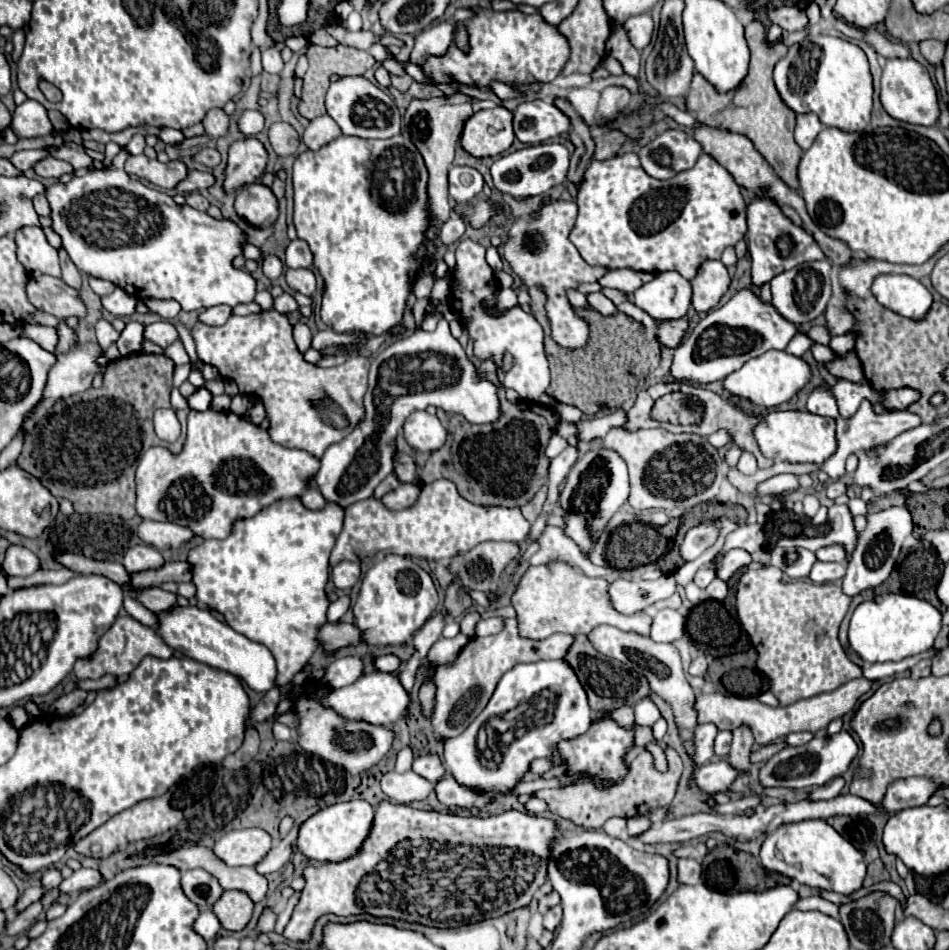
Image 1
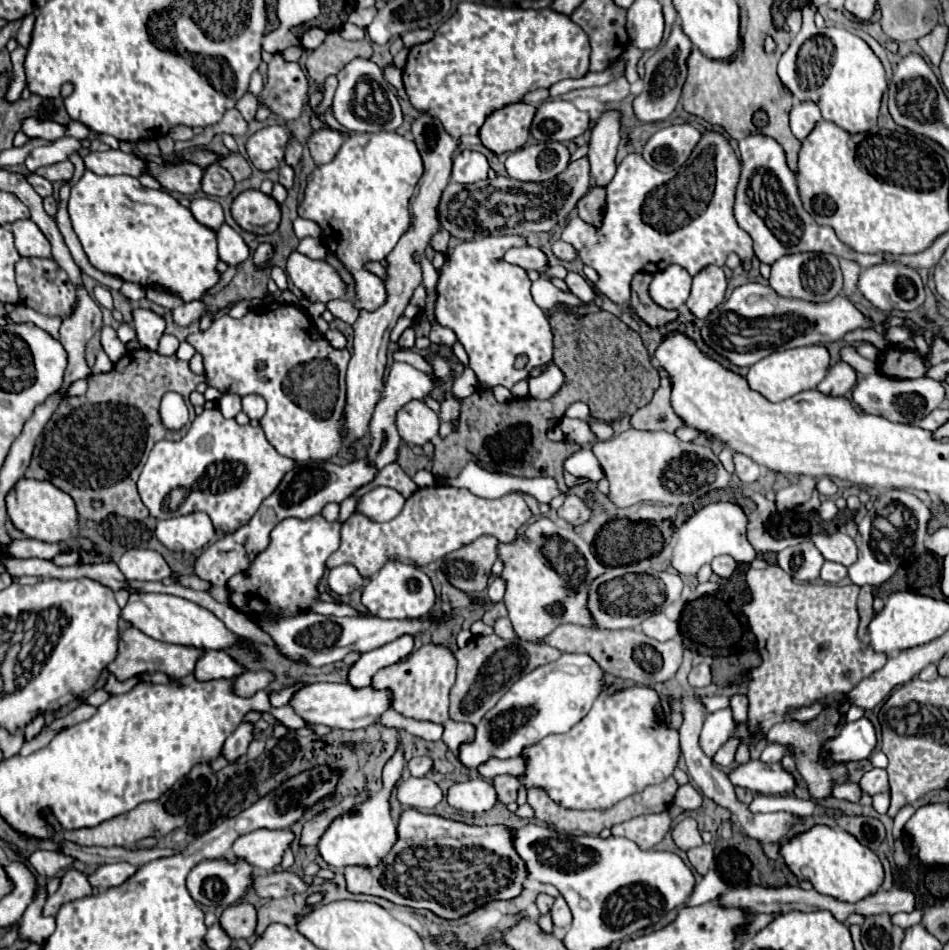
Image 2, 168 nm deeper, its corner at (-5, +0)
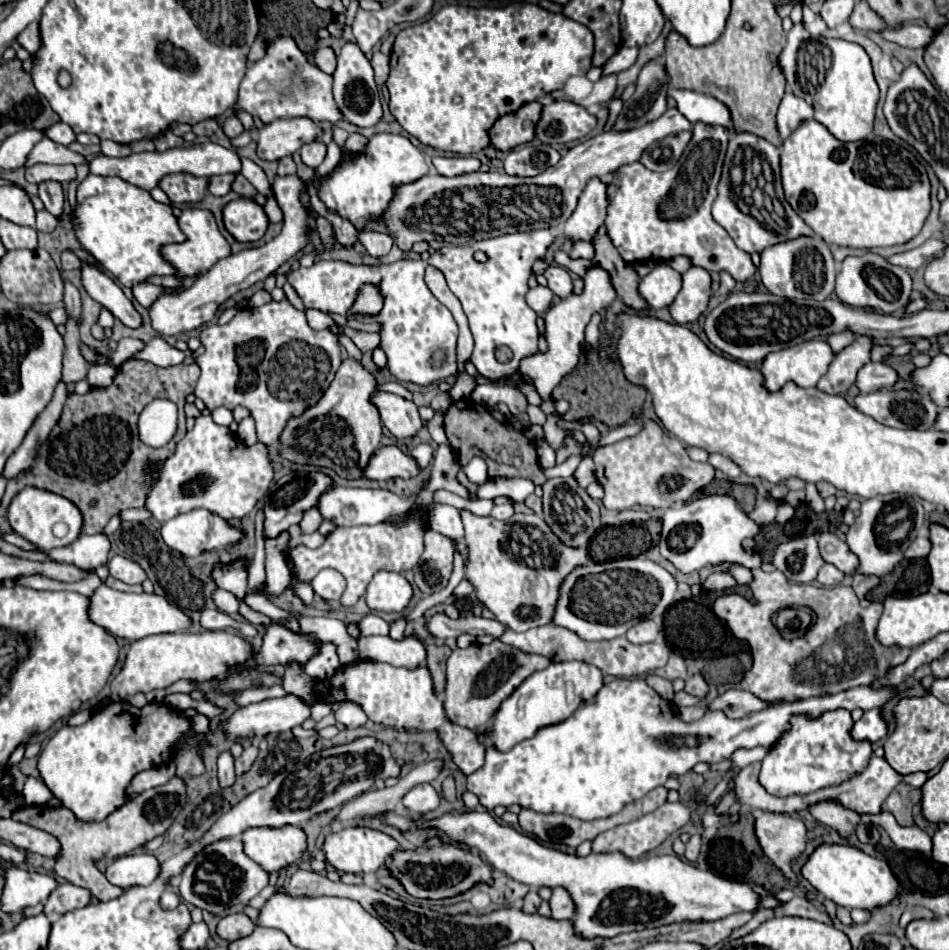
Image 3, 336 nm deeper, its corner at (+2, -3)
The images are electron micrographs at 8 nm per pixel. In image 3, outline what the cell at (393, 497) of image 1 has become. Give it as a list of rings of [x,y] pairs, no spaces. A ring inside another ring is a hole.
[[[332,487],[320,499],[318,511],[322,513],[324,519],[332,521],[334,525],[376,525],[382,521],[388,521],[392,517],[398,517],[402,513],[408,513],[410,507],[414,505],[414,497],[400,497],[388,489],[352,489],[352,487]]]

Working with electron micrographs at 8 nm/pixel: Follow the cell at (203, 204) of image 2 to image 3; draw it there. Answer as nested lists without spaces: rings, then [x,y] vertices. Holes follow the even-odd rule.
[[[186,207],[186,209],[182,209],[178,223],[180,223],[180,229],[184,231],[184,235],[186,235],[186,241],[180,243],[180,245],[174,245],[174,251],[166,251],[166,247],[164,247],[164,257],[176,267],[178,277],[204,275],[204,271],[208,271],[208,267],[212,267],[218,259],[230,255],[230,245],[222,237],[222,233],[218,231],[216,219],[210,211],[198,209],[198,207]]]

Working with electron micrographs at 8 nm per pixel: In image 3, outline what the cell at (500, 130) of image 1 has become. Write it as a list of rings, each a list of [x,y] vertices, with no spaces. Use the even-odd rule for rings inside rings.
[[[526,103],[514,113],[508,113],[490,127],[488,137],[490,145],[498,151],[510,151],[522,143],[528,143],[534,139],[534,127],[540,119],[542,105],[540,103]]]

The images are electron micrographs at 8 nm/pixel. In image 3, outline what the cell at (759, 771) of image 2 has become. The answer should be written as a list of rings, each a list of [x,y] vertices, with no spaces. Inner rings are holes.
[[[828,711],[816,721],[808,721],[804,715],[792,719],[792,729],[776,741],[762,761],[758,775],[760,785],[776,797],[808,795],[860,773],[872,757],[872,745],[856,743],[850,737],[852,723],[850,711]]]

